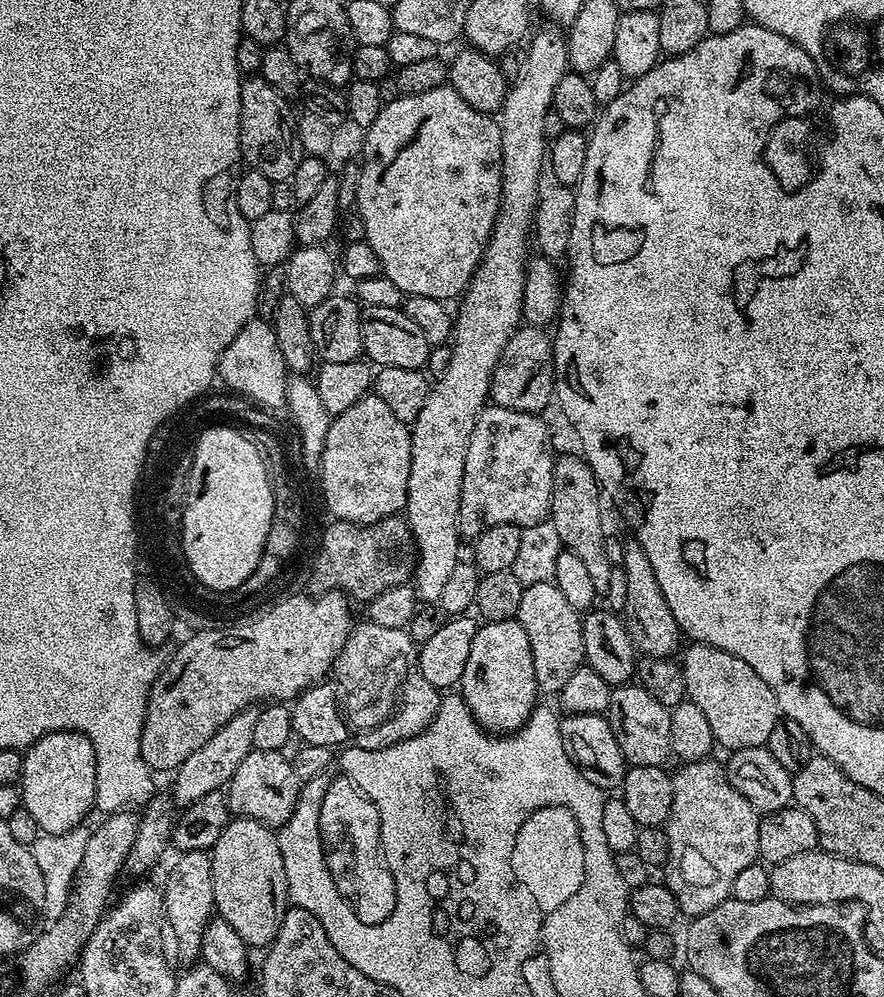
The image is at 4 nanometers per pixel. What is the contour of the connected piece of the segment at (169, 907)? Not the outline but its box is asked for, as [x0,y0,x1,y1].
[162,851,214,961]

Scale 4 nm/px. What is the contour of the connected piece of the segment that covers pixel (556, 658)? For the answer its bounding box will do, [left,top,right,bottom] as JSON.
[516,580,584,694]

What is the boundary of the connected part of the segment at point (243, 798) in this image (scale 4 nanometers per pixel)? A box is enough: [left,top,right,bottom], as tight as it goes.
[226,750,302,830]

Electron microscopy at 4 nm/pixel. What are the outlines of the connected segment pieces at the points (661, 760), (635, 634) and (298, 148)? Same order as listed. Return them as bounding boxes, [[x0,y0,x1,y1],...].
[[606,682,672,766],[622,538,681,657],[240,75,304,181]]

